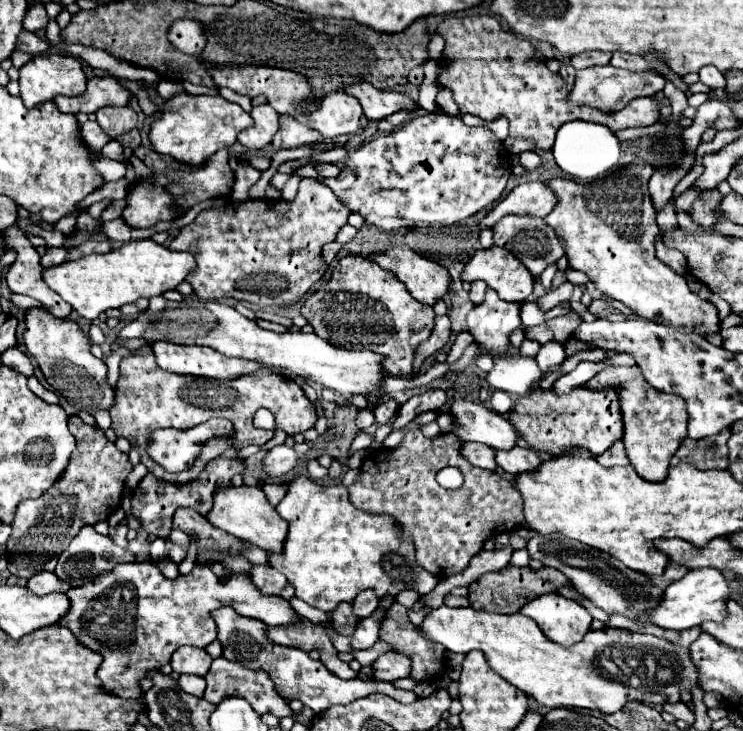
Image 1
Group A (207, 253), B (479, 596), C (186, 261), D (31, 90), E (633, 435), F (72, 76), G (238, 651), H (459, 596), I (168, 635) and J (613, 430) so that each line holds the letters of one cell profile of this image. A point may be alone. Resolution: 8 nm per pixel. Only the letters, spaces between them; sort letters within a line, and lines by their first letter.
A
B
C
D F
E
G
H
I
J

